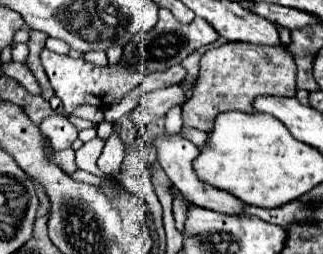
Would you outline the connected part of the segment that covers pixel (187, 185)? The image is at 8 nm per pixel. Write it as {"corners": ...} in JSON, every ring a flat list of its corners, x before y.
{"corners":[[159,133,155,135,153,139,153,145,157,149,157,163,161,165,161,169,167,173,167,177,171,179,173,187,183,193,183,197,187,197,191,203,195,203,197,207,203,207,203,209,211,209,211,211,217,211,217,213,243,213,243,201,239,201,237,197,233,197,231,193,227,191,221,191,221,189,215,189,213,185,209,183,203,183,195,169,193,169,193,161,199,157,199,147,193,145,189,139,185,139,183,135,173,135,173,137,167,137,165,133]]}

